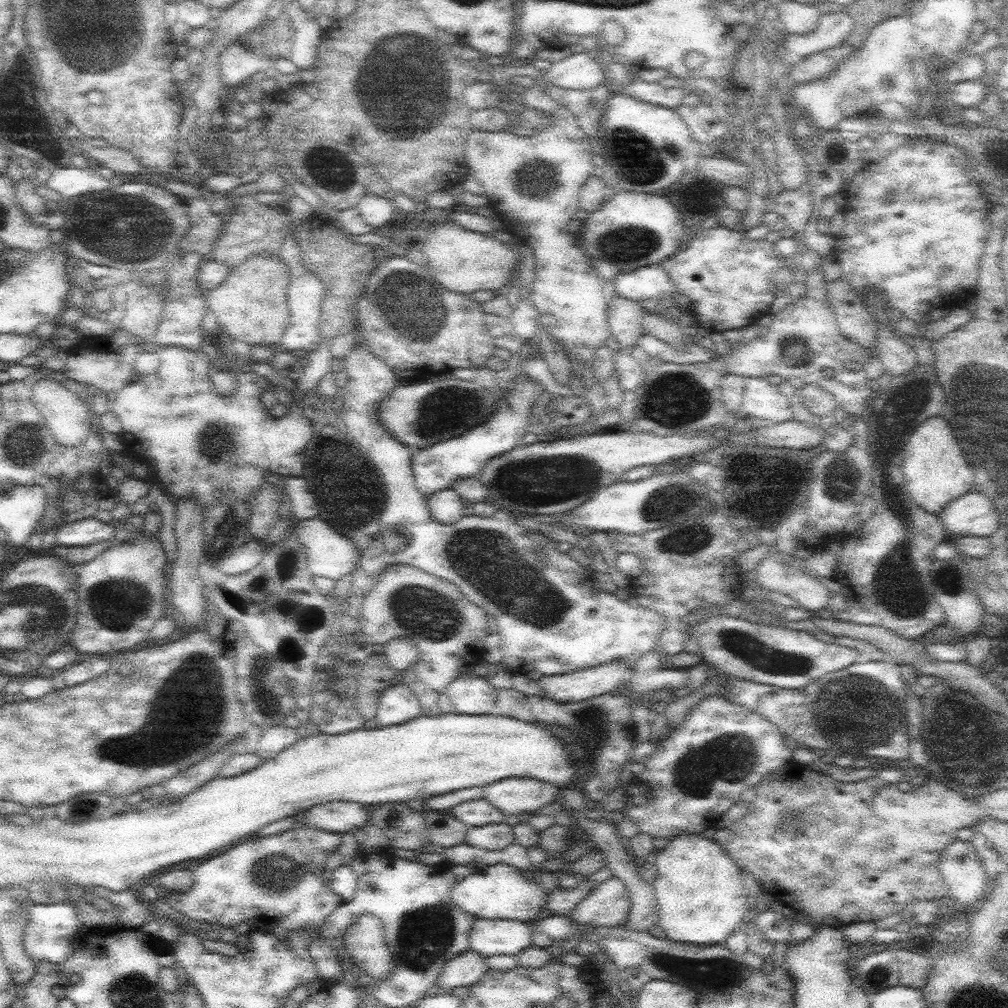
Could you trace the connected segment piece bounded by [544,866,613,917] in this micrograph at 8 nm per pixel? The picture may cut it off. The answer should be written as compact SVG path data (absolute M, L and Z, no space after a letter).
M604 866L598 872L583 878L576 888L570 890L562 890L557 888L554 892L548 894L548 903L546 903L545 917L552 916L569 916L572 910L589 896L598 886L602 885L606 880L612 877L612 870L608 866Z

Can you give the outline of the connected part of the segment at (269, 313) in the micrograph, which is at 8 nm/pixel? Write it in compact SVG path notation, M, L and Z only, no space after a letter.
M251 256L240 266L233 268L228 278L217 289L205 293L209 312L214 313L217 324L232 340L245 341L250 346L276 346L281 344L283 334L289 325L290 309L287 292L290 284L290 271L282 257Z

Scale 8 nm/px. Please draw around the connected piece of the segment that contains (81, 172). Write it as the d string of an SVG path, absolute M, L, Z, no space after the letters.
M72 164L68 167L56 169L47 180L46 184L52 190L56 190L61 199L66 201L82 196L84 193L97 193L105 191L110 184L110 176L100 172L98 168L88 166L77 168Z

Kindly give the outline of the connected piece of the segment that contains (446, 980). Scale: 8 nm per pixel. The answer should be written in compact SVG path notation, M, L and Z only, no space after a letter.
M469 949L446 962L436 984L446 993L458 987L471 987L481 980L488 969L487 958Z

